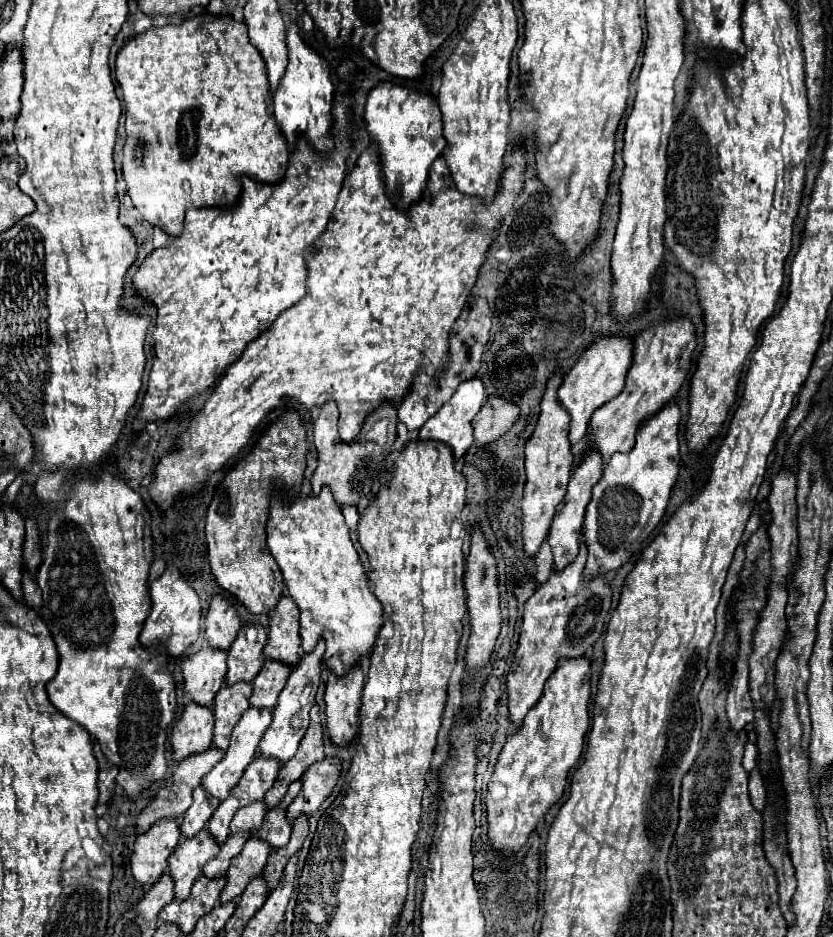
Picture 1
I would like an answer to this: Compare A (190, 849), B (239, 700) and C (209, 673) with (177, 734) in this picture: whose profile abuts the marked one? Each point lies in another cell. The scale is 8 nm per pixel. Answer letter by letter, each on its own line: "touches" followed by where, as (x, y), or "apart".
A: apart
B: touches (213, 726)
C: touches (200, 704)

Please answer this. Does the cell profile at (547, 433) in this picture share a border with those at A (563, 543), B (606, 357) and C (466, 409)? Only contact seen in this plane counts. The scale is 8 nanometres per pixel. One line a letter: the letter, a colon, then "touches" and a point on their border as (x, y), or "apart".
A: touches (557, 506)
B: touches (566, 411)
C: apart

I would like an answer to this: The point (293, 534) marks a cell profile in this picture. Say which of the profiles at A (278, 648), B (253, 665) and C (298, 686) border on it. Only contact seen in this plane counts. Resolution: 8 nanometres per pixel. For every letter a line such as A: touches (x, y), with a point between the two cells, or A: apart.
A: touches (299, 620)
B: apart
C: touches (322, 655)

